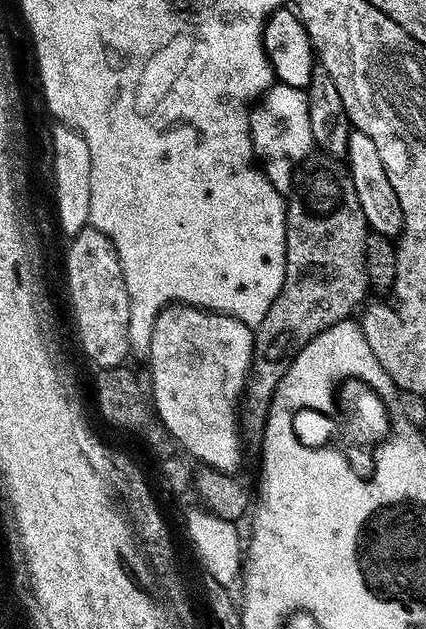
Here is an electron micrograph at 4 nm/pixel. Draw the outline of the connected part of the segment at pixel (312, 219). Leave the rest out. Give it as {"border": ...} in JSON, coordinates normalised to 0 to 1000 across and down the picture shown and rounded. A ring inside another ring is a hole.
{"border":[[[744,245],[714,267],[716,275],[707,280],[697,313],[681,316],[674,324],[664,461],[655,474],[646,474],[636,493],[627,493],[617,512],[601,517],[594,529],[594,574],[561,644],[561,674],[577,688],[620,688],[622,669],[629,668],[631,652],[641,645],[641,628],[650,617],[662,615],[667,604],[660,603],[676,595],[678,577],[690,577],[721,544],[730,544],[730,537],[786,518],[798,509],[822,507],[831,501],[826,496],[836,498],[850,488],[859,475],[857,463],[869,463],[871,458],[862,436],[862,385],[871,364],[845,331],[843,315],[836,313],[833,296],[812,262],[798,253]]]}

